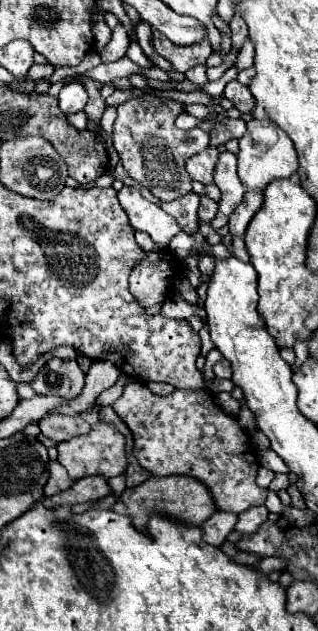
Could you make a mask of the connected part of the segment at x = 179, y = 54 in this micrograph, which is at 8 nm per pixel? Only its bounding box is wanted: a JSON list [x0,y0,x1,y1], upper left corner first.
[151,31,211,73]

